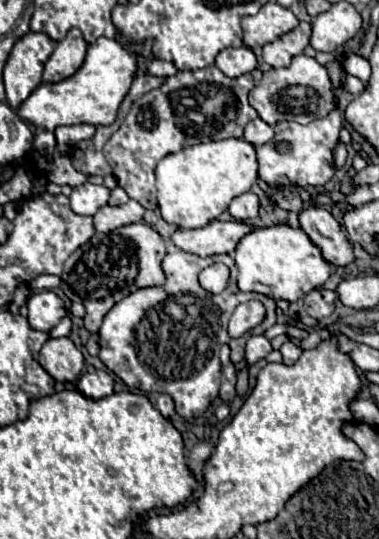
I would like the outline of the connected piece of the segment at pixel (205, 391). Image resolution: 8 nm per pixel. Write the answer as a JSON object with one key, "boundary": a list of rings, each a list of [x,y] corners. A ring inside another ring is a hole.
{"boundary":[[[170,249],[162,261],[162,269],[166,273],[164,285],[136,289],[106,313],[98,333],[99,358],[130,389],[140,389],[144,393],[164,391],[174,399],[178,415],[182,415],[184,419],[192,419],[200,417],[208,409],[208,405],[218,399],[220,345],[230,345],[232,361],[242,361],[248,335],[264,333],[276,323],[276,301],[260,293],[240,293],[240,289],[236,287],[238,269],[228,255],[198,257],[180,249]],[[218,259],[232,265],[232,277],[228,281],[228,287],[220,295],[212,295],[200,287],[198,273]],[[250,299],[258,299],[264,303],[266,317],[248,335],[232,339],[228,335],[228,319],[242,301]]]}

